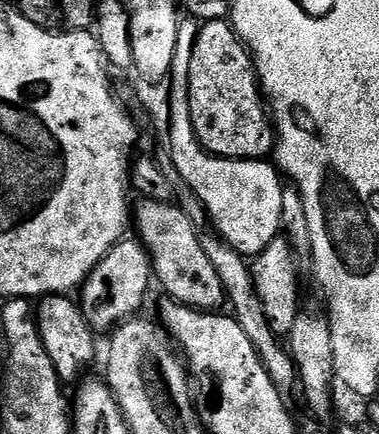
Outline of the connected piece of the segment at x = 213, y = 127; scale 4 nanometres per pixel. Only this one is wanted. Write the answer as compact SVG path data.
M226 19L203 22L190 62L190 120L205 151L222 159L265 160L274 150L274 125L258 85L258 72L242 39Z

